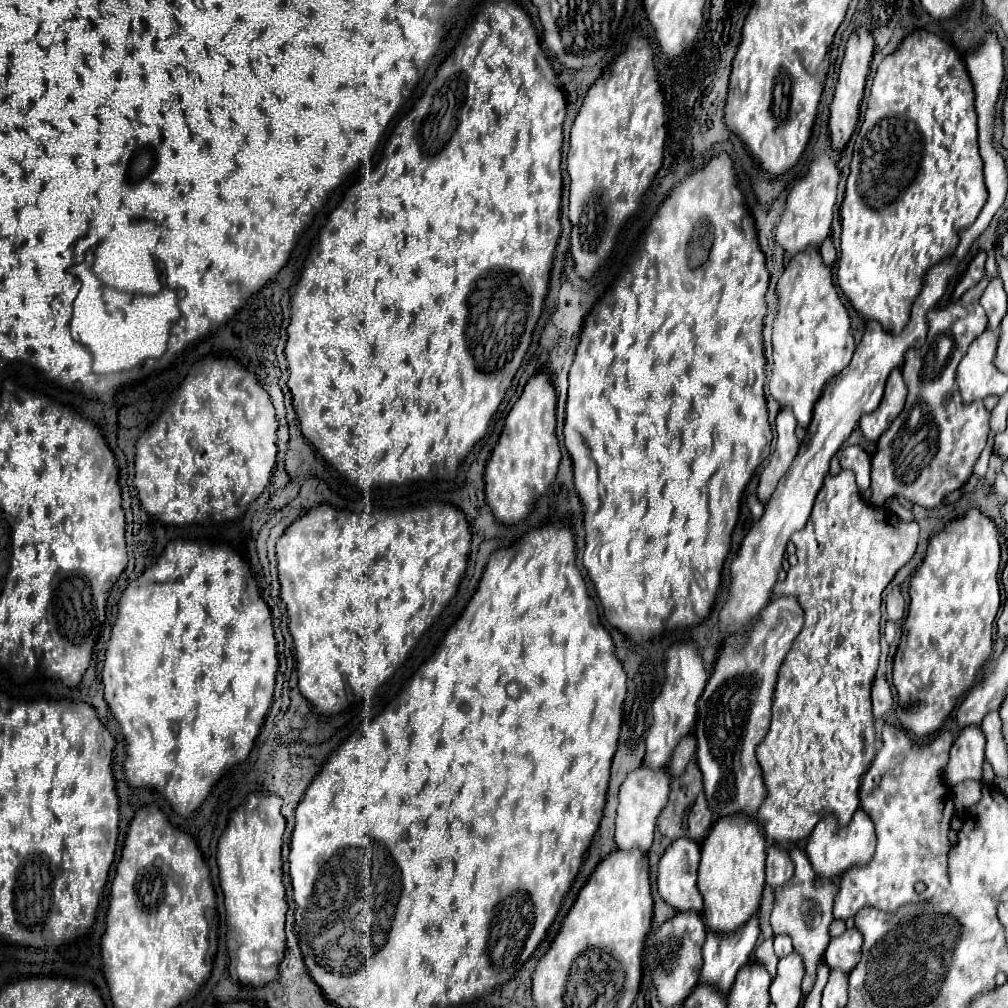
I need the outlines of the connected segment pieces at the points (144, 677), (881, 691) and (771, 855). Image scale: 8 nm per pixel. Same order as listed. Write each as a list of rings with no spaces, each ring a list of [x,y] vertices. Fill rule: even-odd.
[[[174,541],[166,547],[162,557],[148,567],[136,581],[132,581],[120,603],[118,603],[118,619],[114,623],[106,657],[104,657],[104,671],[102,671],[102,685],[104,685],[104,701],[112,717],[118,721],[124,741],[126,741],[126,759],[124,759],[124,773],[130,787],[150,787],[162,793],[172,809],[182,817],[192,817],[198,813],[200,805],[206,801],[214,785],[220,781],[226,769],[244,761],[254,741],[260,733],[260,727],[268,715],[268,709],[274,701],[274,685],[276,685],[276,671],[278,671],[278,657],[276,657],[276,639],[272,629],[272,615],[264,599],[260,597],[256,579],[250,573],[246,561],[228,545],[208,545],[198,541]]]
[[[878,677],[872,687],[872,703],[874,703],[874,715],[882,717],[890,705],[892,705],[892,689],[886,677]]]
[[[768,847],[766,857],[766,883],[776,891],[784,883],[788,883],[794,875],[794,863],[790,859],[790,853],[782,847]]]

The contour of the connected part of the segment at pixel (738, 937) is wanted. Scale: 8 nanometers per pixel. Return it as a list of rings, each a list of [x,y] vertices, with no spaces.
[[[756,915],[740,931],[730,935],[716,935],[708,931],[704,943],[704,967],[698,983],[710,985],[728,995],[738,969],[748,963],[758,935],[760,927]]]

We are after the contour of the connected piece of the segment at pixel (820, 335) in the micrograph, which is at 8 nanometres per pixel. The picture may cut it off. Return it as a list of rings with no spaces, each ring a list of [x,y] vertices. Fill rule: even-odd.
[[[816,249],[802,251],[796,259],[790,259],[778,285],[776,285],[776,297],[778,297],[778,313],[772,323],[772,379],[770,379],[770,395],[782,405],[790,407],[796,415],[796,421],[800,427],[808,427],[812,419],[812,411],[816,405],[816,399],[820,399],[820,391],[824,391],[824,383],[840,371],[840,367],[848,365],[848,359],[852,359],[854,351],[854,339],[850,335],[850,317],[832,285],[832,269],[828,269],[820,253]]]

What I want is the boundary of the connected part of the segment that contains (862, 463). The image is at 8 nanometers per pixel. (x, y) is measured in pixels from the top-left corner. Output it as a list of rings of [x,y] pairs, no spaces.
[[[846,447],[838,453],[842,469],[850,469],[856,475],[860,491],[866,491],[870,485],[870,455],[862,447]]]

